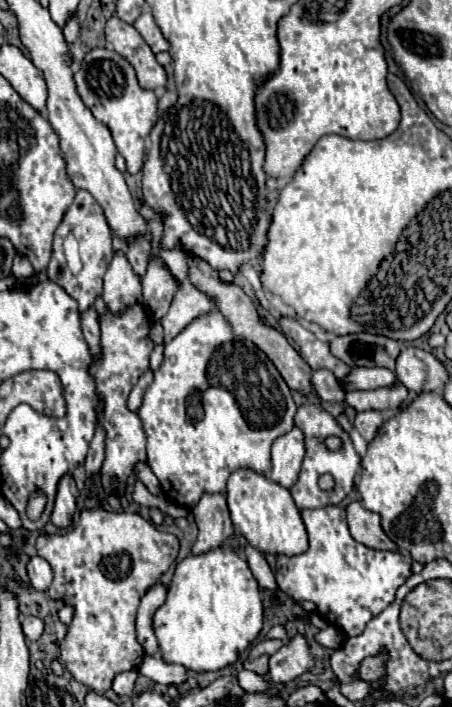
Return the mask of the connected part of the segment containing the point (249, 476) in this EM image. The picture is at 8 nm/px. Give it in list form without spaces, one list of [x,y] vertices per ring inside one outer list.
[[[236,470],[228,478],[228,508],[234,528],[262,554],[296,556],[308,550],[308,534],[290,492],[252,470]]]

